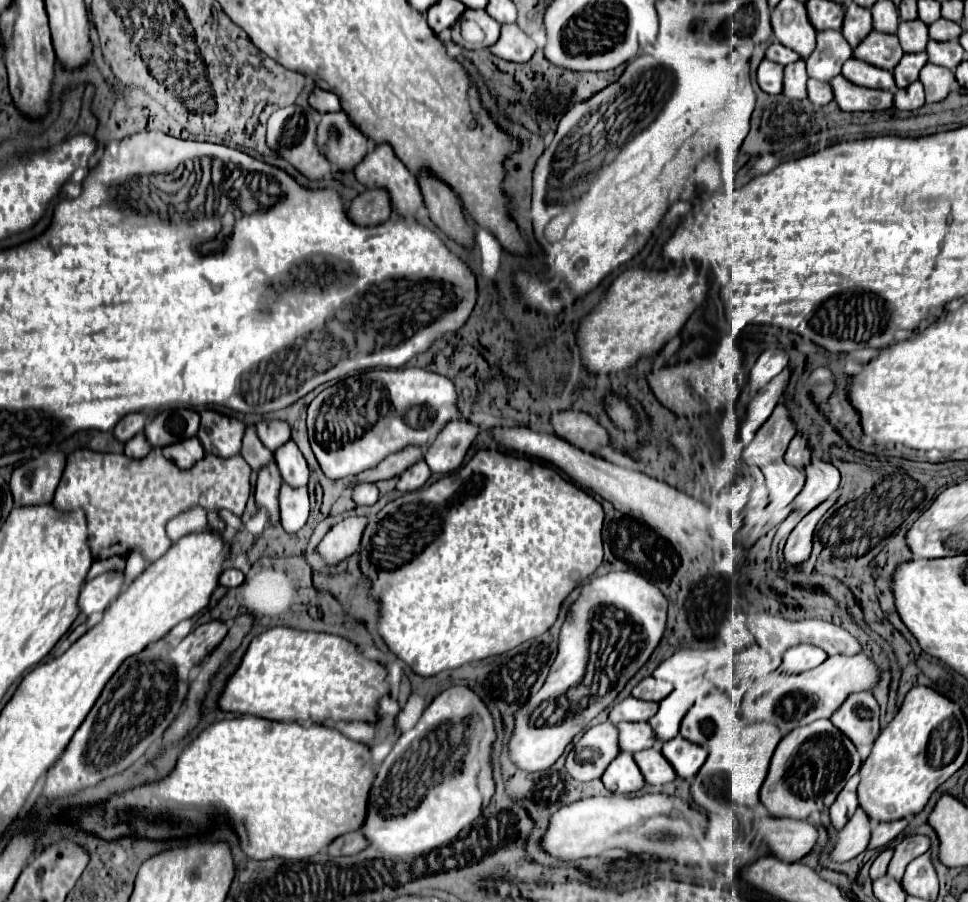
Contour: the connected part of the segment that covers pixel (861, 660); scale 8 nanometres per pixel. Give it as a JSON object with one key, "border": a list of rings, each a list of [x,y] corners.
{"border":[[[854,654],[854,656],[830,656],[822,666],[802,672],[802,674],[784,674],[780,682],[768,690],[758,692],[750,690],[746,692],[742,700],[742,720],[758,720],[758,722],[772,722],[776,724],[784,734],[792,732],[794,728],[808,726],[814,720],[830,718],[850,694],[872,690],[880,682],[880,666],[866,654]]]}

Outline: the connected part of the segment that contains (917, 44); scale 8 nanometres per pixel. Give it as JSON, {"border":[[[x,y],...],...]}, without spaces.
{"border":[[[910,20],[910,22],[900,22],[898,26],[898,38],[902,44],[902,50],[906,54],[914,52],[924,52],[928,44],[928,26],[922,20]]]}

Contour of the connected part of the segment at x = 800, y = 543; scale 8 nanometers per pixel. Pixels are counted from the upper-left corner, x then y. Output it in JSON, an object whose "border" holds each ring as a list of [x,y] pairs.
{"border":[[[832,494],[828,500],[824,500],[820,506],[816,506],[812,512],[808,512],[802,522],[792,530],[792,534],[788,536],[786,548],[784,548],[784,558],[788,564],[800,564],[804,562],[810,552],[812,552],[812,540],[814,540],[814,532],[818,522],[822,520],[822,516],[838,502],[838,494]]]}

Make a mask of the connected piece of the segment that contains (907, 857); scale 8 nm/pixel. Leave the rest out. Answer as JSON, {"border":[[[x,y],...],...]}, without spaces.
{"border":[[[916,834],[916,836],[906,836],[898,846],[896,846],[896,852],[894,852],[894,860],[890,862],[890,868],[888,868],[888,874],[894,876],[894,878],[902,878],[904,876],[904,870],[906,866],[922,856],[924,852],[930,850],[930,838],[928,836],[922,836],[922,834]]]}

